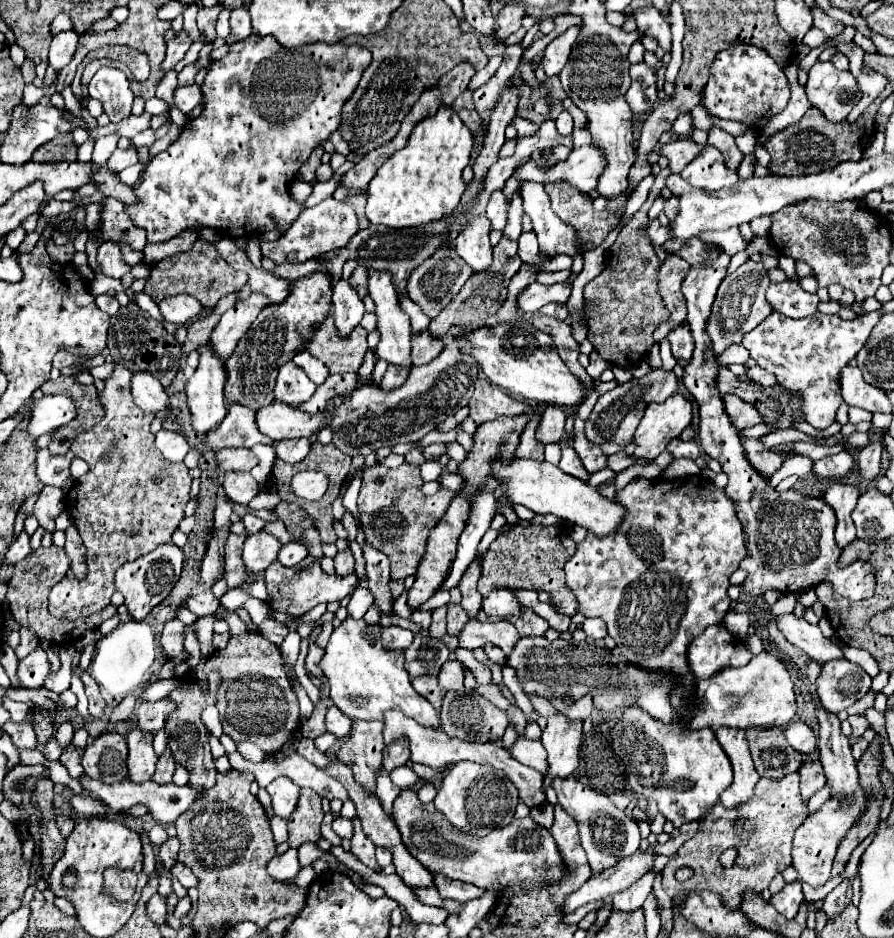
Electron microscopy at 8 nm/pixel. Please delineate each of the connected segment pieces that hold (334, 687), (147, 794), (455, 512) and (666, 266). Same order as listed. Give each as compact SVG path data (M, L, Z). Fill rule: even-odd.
M347 617L341 621L337 629L333 629L329 643L325 647L325 655L319 661L319 667L323 675L327 677L331 685L331 699L337 709L341 709L351 719L361 717L375 717L383 719L383 711L387 709L399 709L407 713L407 717L415 719L423 727L437 729L439 727L439 715L429 705L425 697L419 697L415 689L411 687L409 673L403 667L403 651L383 649L381 637L379 637L381 625L369 625L363 619Z
M85 773L79 777L83 789L93 795L95 799L103 801L109 809L117 811L117 813L125 813L127 809L131 809L133 805L137 803L143 803L149 807L149 813L151 817L157 821L157 823L173 823L185 809L189 809L189 805L203 793L203 789L193 789L189 785L185 787L177 787L175 783L167 783L167 785L159 785L155 781L145 781L145 783L133 783L131 779L125 779L125 781L119 781L119 783L113 783L113 785L107 785L103 781L95 781L91 777L87 777Z
M463 491L461 495L457 495L451 503L451 507L447 509L447 513L443 515L443 519L435 525L435 529L431 529L431 535L429 535L429 543L427 543L427 553L423 555L421 563L419 563L419 569L417 569L417 575L415 575L415 583L413 587L409 589L407 593L407 605L411 609L417 609L421 603L425 603L431 595L435 595L435 591L443 585L443 581L447 579L447 573L451 569L451 563L455 559L455 553L457 553L457 539L465 527L465 521L469 517L469 497L467 493Z
M669 255L667 261L661 265L659 291L661 291L661 297L665 301L665 307L669 309L669 319L655 329L655 341L657 343L661 339L665 339L667 333L671 329L675 329L687 315L687 307L685 307L683 293L681 293L681 283L683 283L683 277L687 275L689 267L691 265L677 255Z

